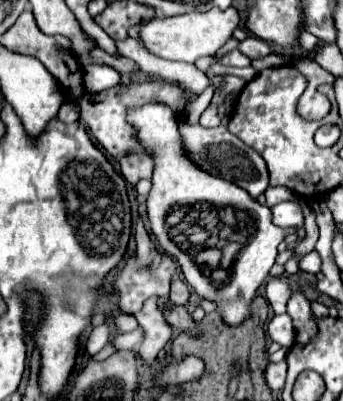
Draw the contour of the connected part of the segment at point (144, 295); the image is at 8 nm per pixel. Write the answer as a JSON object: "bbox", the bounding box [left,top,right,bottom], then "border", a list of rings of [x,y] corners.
{"bbox":[116,255,176,315],"border":[[[162,255],[160,263],[154,269],[140,269],[134,259],[126,257],[120,279],[116,281],[120,311],[132,315],[142,309],[148,297],[168,293],[174,271],[176,265],[168,255]]]}

